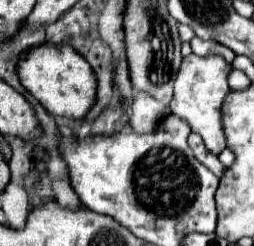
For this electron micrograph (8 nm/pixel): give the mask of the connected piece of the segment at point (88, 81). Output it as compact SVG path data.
M40 44L22 52L16 64L16 72L20 84L50 112L56 116L70 116L70 118L84 118L96 102L96 76L92 76L92 68L88 62L72 48L72 46L58 46L58 44Z

